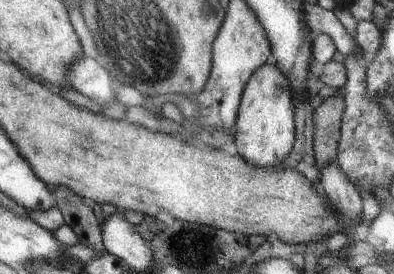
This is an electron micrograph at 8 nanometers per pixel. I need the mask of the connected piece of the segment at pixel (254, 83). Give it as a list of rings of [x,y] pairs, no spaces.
[[[261,64],[249,76],[240,96],[232,128],[236,152],[246,164],[258,168],[282,165],[285,156],[292,150],[295,139],[293,100],[288,80],[275,65]]]

